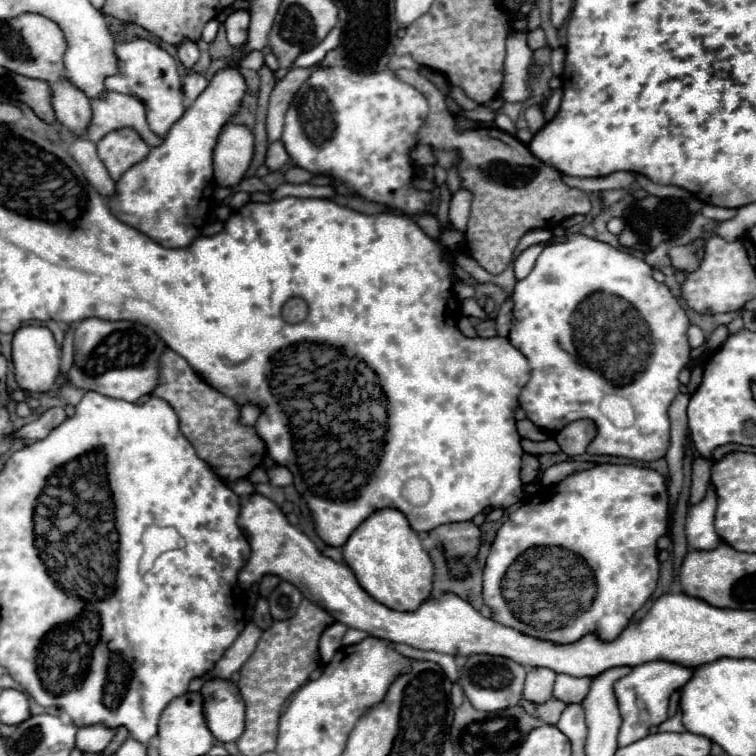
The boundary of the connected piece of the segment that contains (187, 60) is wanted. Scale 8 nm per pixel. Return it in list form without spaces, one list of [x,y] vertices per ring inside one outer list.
[[[183,40],[183,42],[179,44],[179,60],[181,60],[187,68],[191,68],[191,66],[199,60],[197,42],[193,42],[193,40]]]

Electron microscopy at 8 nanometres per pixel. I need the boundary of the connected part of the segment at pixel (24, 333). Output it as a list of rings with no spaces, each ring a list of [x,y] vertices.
[[[31,324],[31,326],[21,326],[13,334],[15,378],[23,390],[37,390],[37,392],[51,390],[55,384],[55,376],[59,374],[59,360],[61,360],[61,350],[49,328]]]

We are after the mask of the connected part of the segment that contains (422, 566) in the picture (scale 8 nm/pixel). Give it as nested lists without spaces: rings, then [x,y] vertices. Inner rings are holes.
[[[395,508],[373,512],[345,542],[343,558],[355,572],[359,584],[389,608],[403,608],[407,612],[407,608],[417,608],[431,594],[433,562],[405,514]]]

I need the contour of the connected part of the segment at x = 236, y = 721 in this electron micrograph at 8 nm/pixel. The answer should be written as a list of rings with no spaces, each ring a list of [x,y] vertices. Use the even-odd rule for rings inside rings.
[[[209,678],[199,692],[203,696],[203,716],[215,740],[235,742],[243,734],[245,712],[237,684],[223,678]]]

